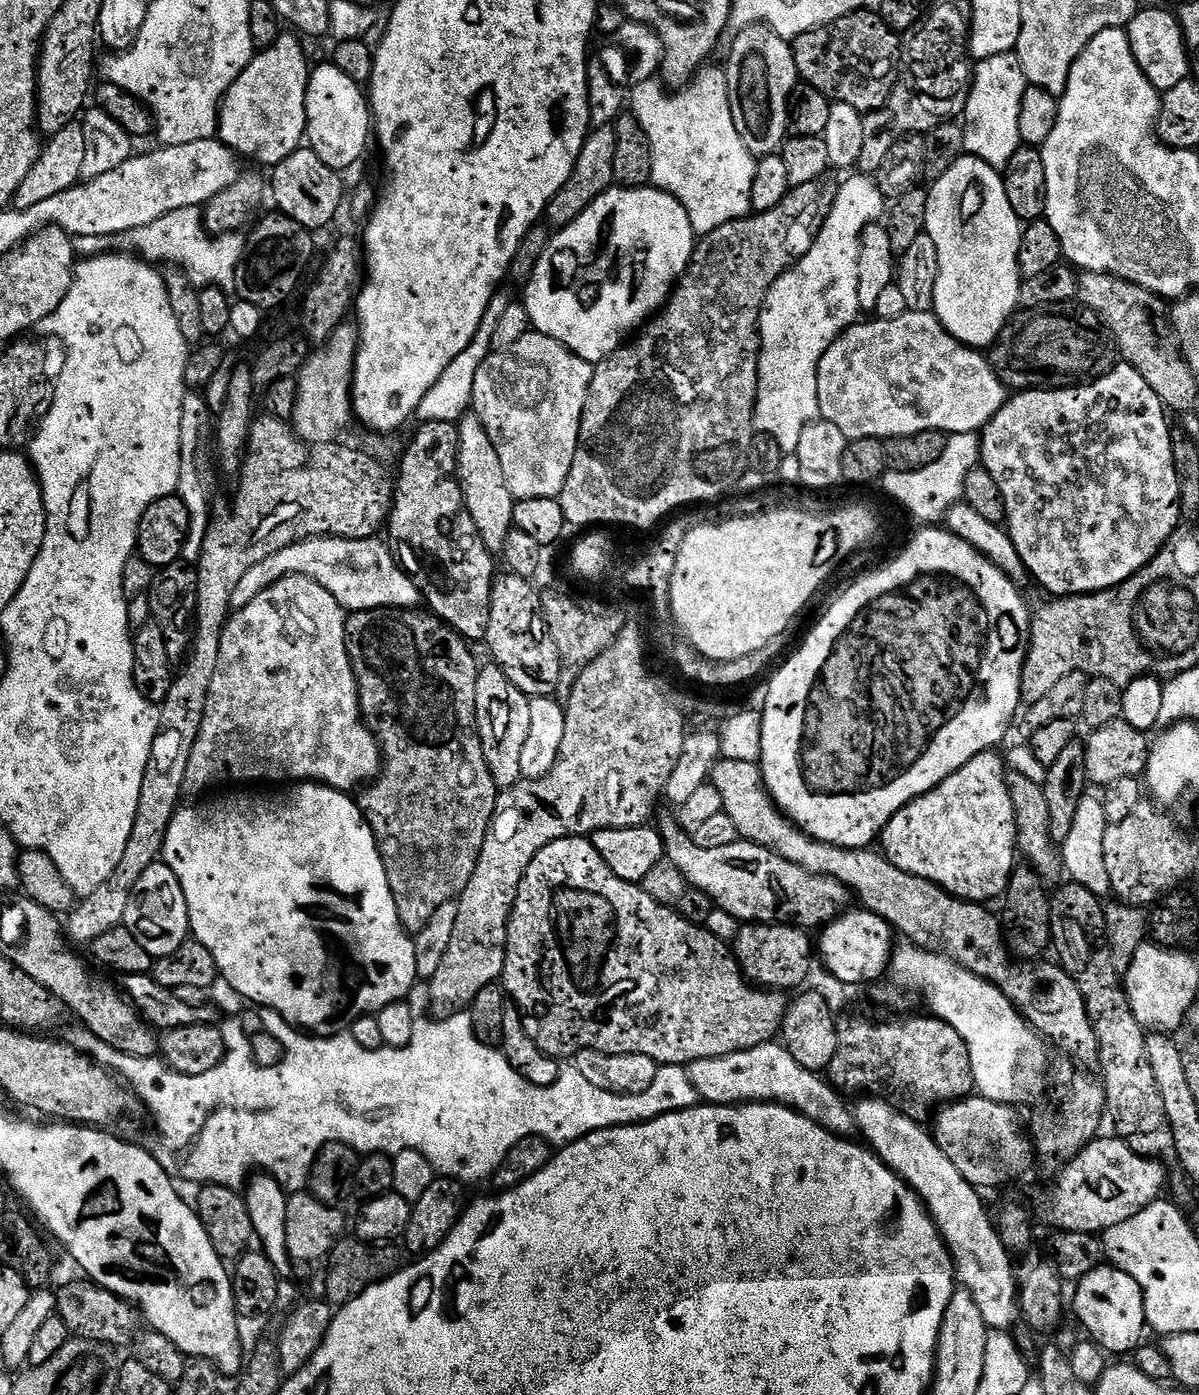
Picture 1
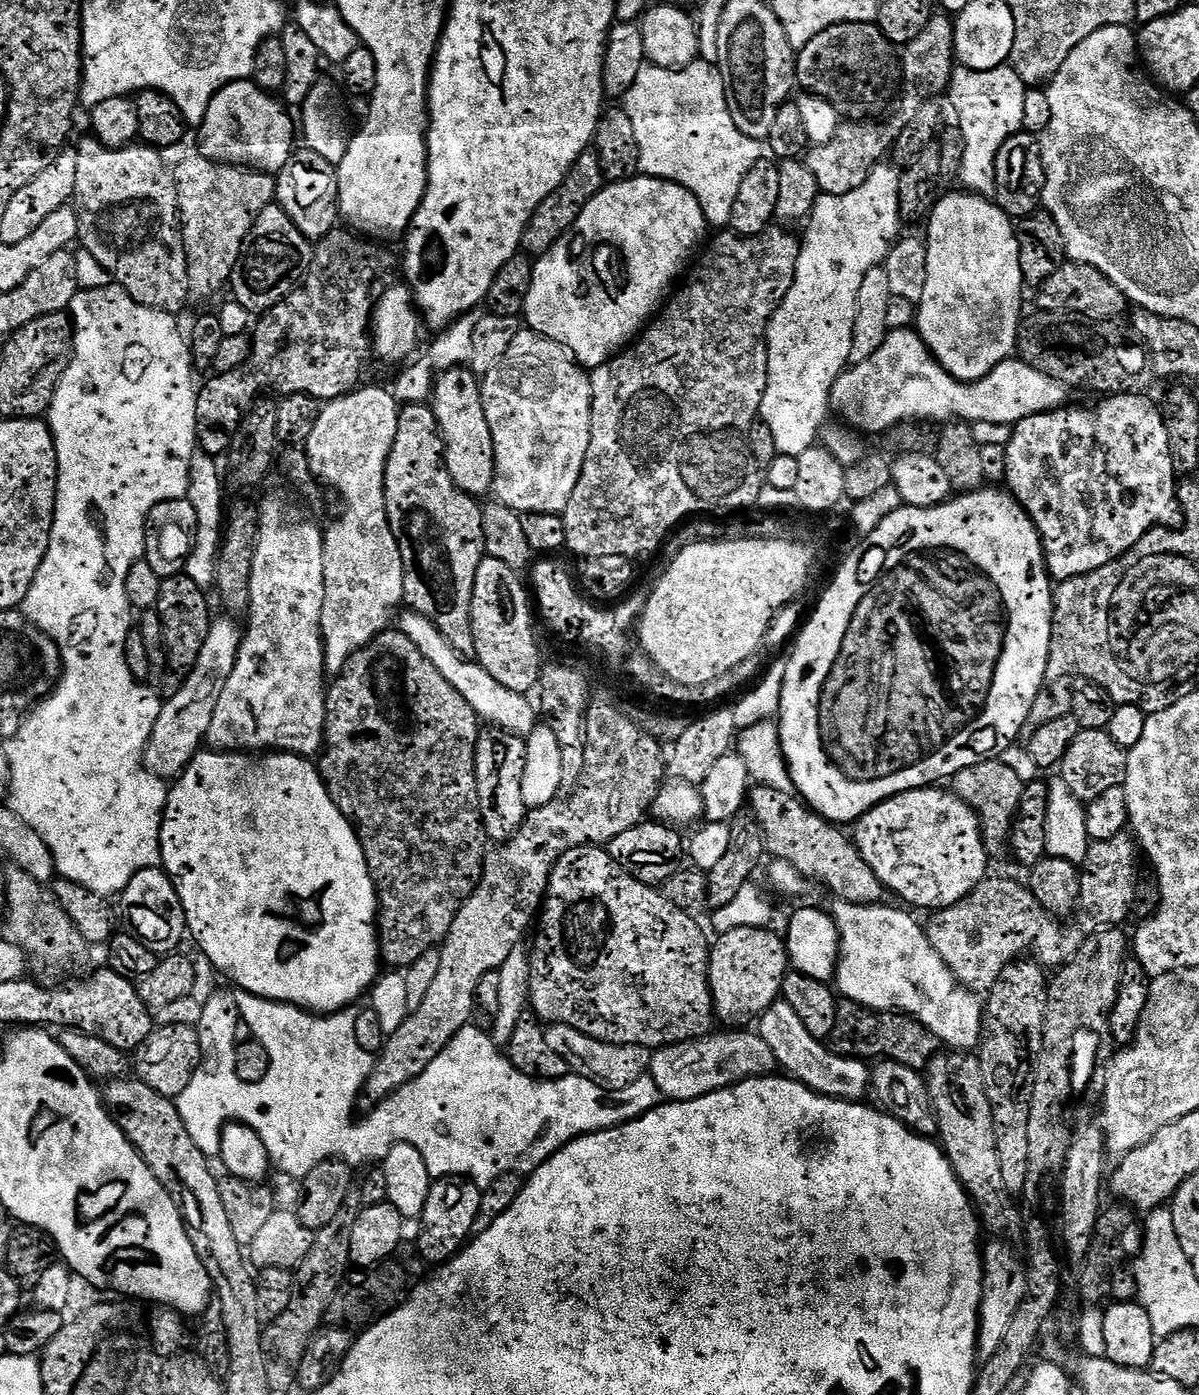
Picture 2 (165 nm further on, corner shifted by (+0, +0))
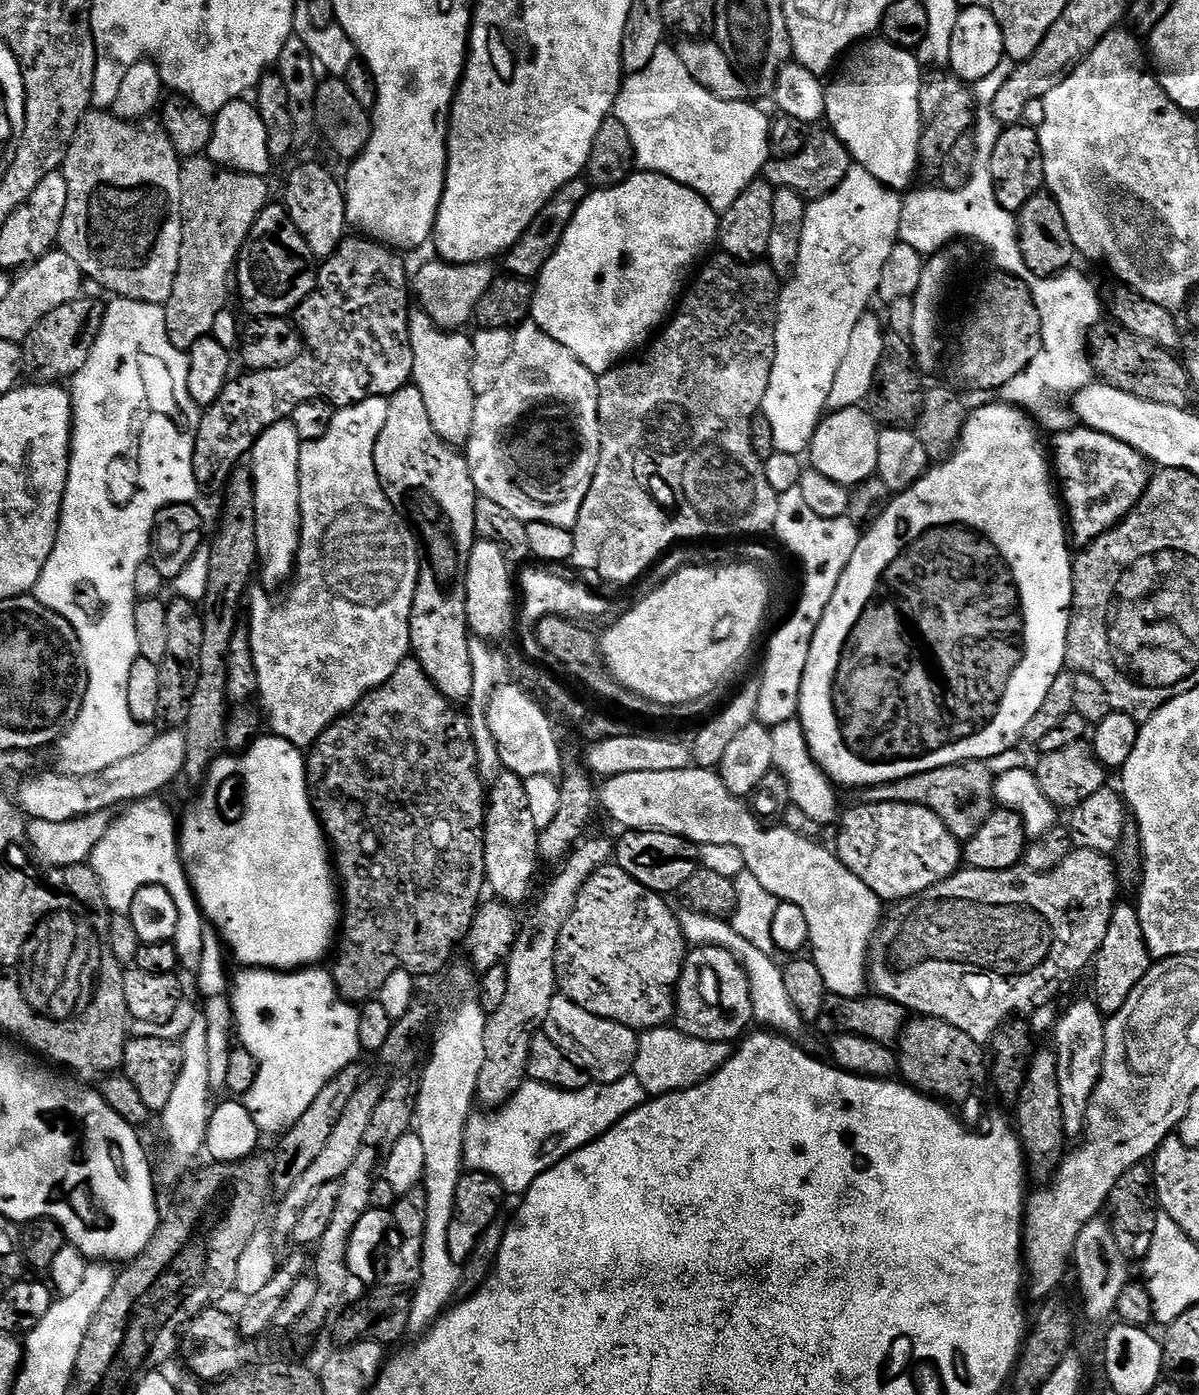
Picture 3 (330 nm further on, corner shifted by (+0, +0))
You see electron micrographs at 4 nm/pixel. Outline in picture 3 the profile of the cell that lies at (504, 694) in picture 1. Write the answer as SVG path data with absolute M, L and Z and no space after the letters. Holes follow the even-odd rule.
M501 771L491 781L484 814L484 878L497 901L513 906L520 906L527 898L536 880L536 864L540 855L540 829L534 826L524 782L523 776Z

